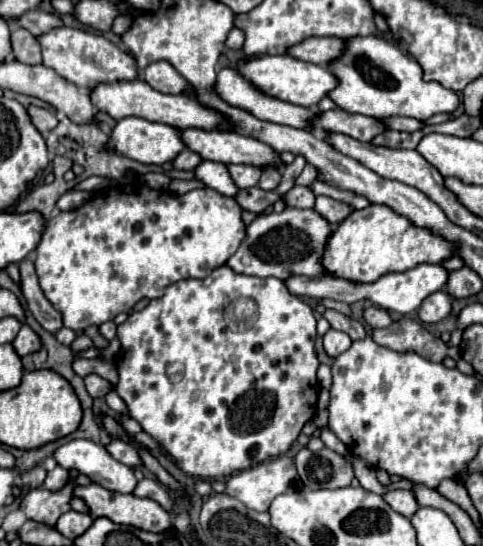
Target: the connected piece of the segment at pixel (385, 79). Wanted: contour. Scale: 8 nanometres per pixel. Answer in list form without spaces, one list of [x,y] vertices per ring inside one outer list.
[[[378,35],[344,39],[342,53],[330,61],[328,71],[338,79],[338,85],[328,91],[328,97],[348,113],[360,113],[374,119],[384,117],[414,117],[428,119],[436,113],[452,113],[458,107],[458,95],[444,89],[440,83],[422,79],[422,69],[400,45]]]

